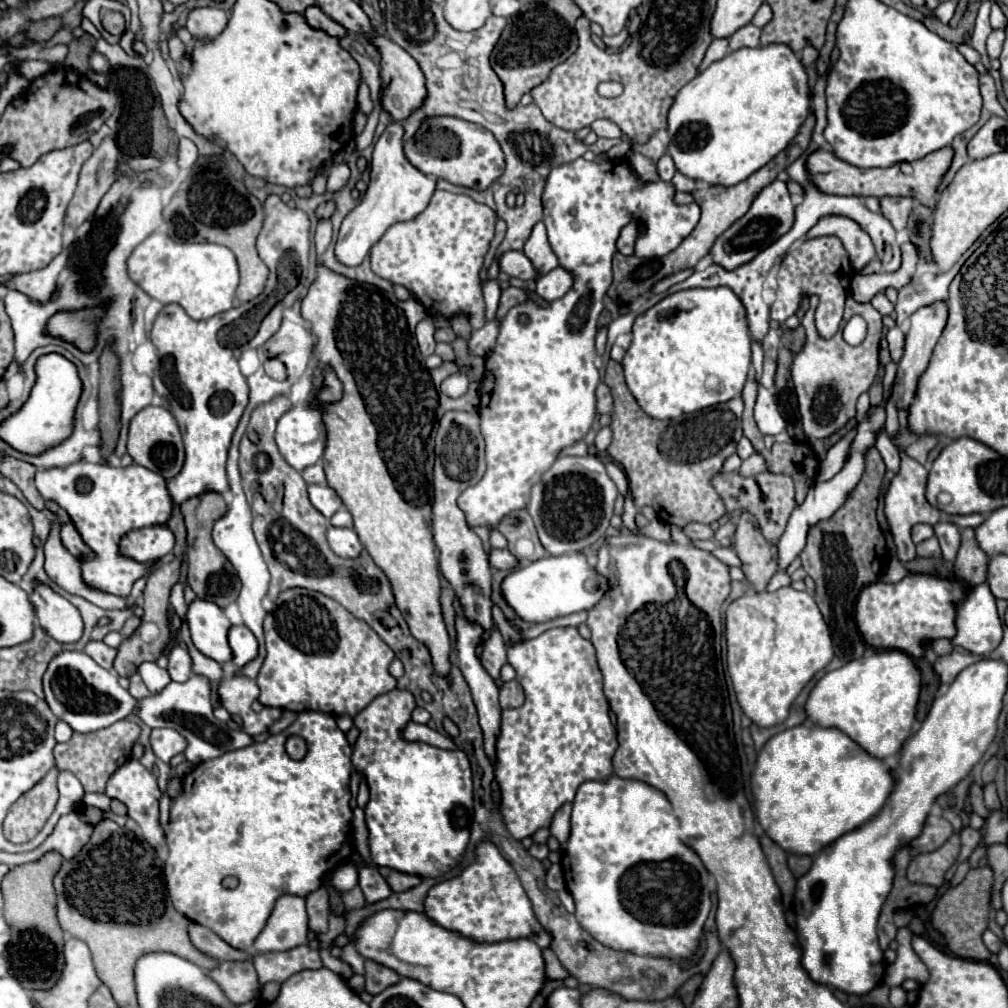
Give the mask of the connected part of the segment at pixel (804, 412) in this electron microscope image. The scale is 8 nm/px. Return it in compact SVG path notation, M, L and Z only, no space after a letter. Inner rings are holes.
M810 297L810 309L806 311L802 325L806 329L806 343L792 359L792 381L798 397L798 411L802 417L802 427L808 439L824 439L842 429L852 417L856 417L856 401L868 391L876 373L878 373L878 355L876 347L882 339L882 315L870 303L856 303L852 297L846 301L842 325L848 323L852 315L862 315L868 323L868 335L864 343L858 347L850 347L842 341L842 331L838 331L832 339L820 339L814 327L814 311L818 307L818 297Z

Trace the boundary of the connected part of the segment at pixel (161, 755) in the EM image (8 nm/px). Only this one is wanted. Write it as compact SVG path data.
M152 729L150 747L158 759L170 763L176 753L182 753L186 747L186 739L172 729Z

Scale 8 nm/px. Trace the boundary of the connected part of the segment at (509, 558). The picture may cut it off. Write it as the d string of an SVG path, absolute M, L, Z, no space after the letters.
M492 549L488 555L490 567L494 569L512 569L516 565L514 555L508 549Z

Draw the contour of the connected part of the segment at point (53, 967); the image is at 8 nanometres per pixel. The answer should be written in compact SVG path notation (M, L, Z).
M48 851L38 861L18 865L10 869L2 879L4 893L4 919L12 929L12 941L8 947L8 961L14 977L22 983L30 983L26 989L52 987L62 971L62 929L56 919L56 893L52 887L52 875L60 869L62 857L56 851Z

